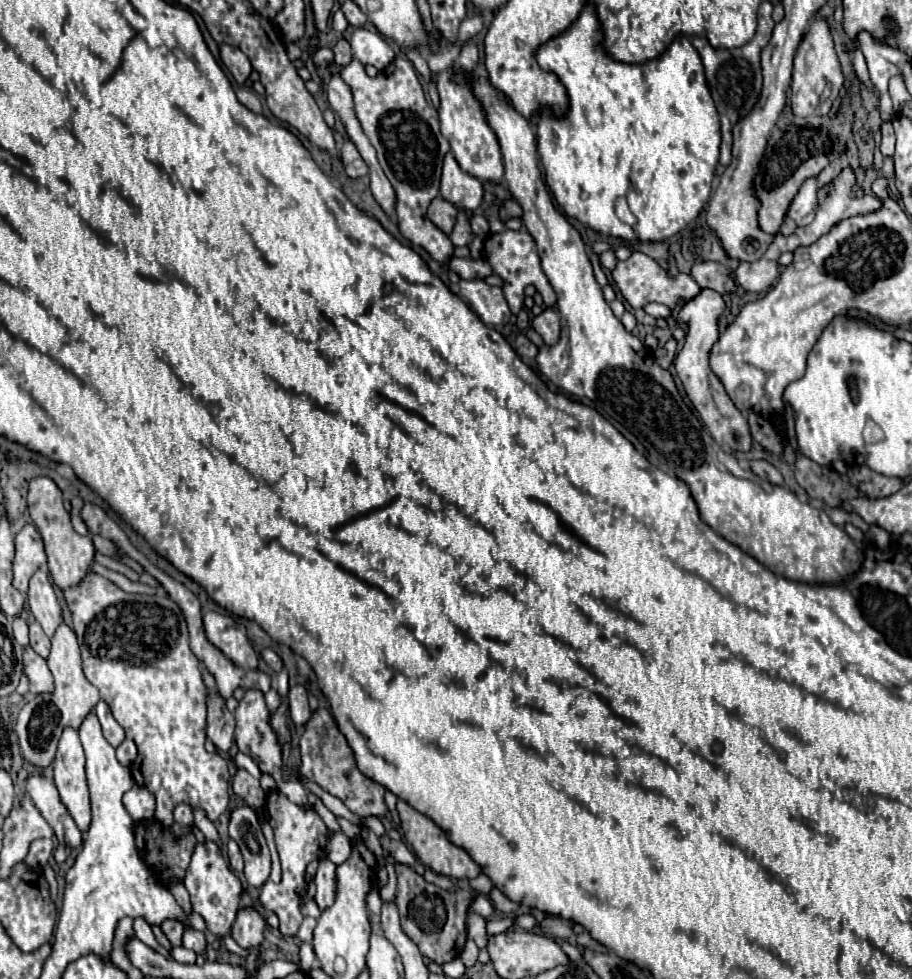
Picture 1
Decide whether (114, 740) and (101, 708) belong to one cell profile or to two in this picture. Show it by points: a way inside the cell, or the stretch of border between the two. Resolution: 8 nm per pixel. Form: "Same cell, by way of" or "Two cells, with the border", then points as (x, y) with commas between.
Same cell, by way of (104, 722)

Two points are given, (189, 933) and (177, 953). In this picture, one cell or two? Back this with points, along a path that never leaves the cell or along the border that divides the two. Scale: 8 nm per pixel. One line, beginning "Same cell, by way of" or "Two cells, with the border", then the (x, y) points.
Two cells, with the border (183, 946), (186, 947), (186, 949), (191, 949), (192, 951), (194, 951), (194, 953), (198, 955), (200, 958)

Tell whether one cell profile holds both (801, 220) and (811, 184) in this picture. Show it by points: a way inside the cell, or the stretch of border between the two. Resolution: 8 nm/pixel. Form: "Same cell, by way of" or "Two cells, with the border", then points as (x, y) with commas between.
Same cell, by way of (806, 202)

